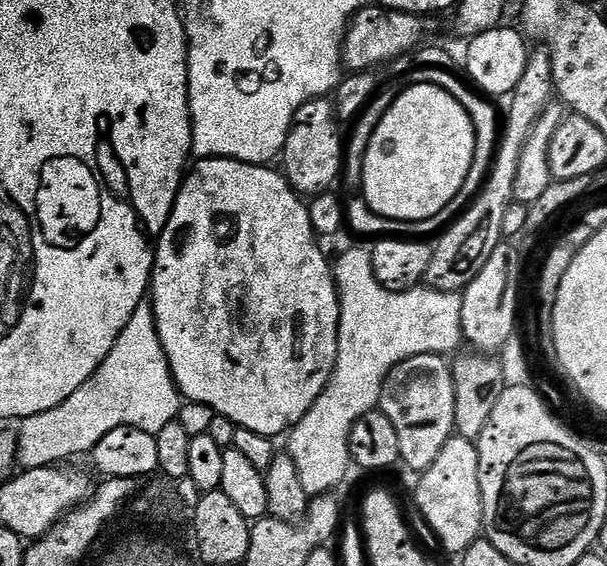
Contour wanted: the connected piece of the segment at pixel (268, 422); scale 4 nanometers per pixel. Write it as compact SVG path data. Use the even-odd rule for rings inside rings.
M206 157L198 160L196 164L197 170L194 173L192 170L182 180L181 189L173 204L173 214L169 216L165 230L155 242L151 300L157 330L173 372L173 380L189 401L198 401L211 407L216 416L231 419L234 425L242 429L277 439L280 438L280 433L288 434L293 426L301 422L303 415L311 411L315 399L319 399L319 395L327 387L337 362L341 299L337 292L333 265L325 258L324 251L317 246L319 236L312 227L308 204L298 196L284 172L277 170L276 173L269 165L252 165L222 157Z

